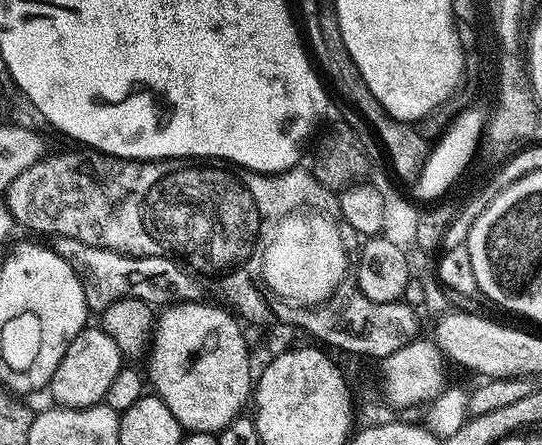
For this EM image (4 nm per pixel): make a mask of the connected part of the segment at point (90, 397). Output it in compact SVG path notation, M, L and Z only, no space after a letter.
M102 328L85 329L77 339L76 347L68 351L62 364L50 383L53 403L81 410L87 406L99 406L107 399L114 378L125 365L125 355L120 353L118 344Z

